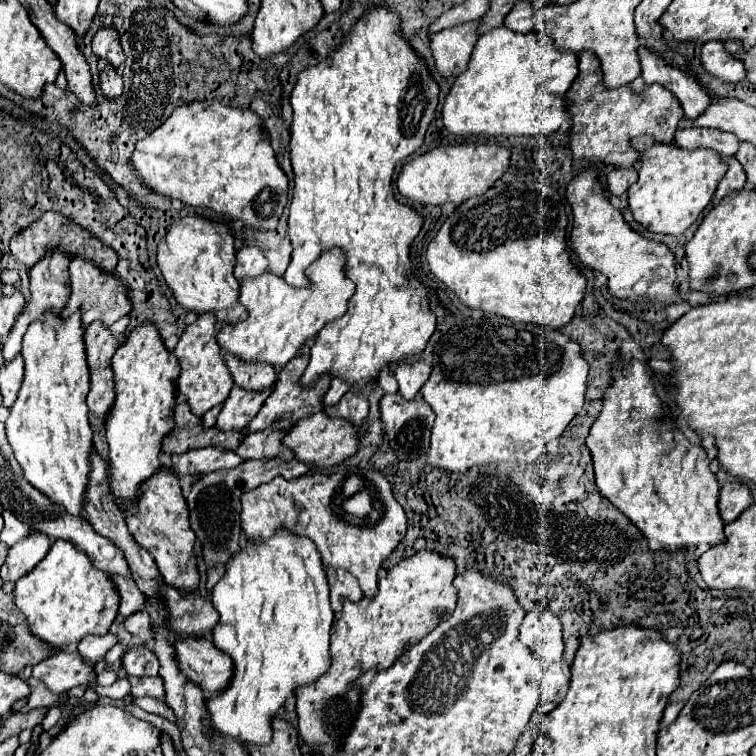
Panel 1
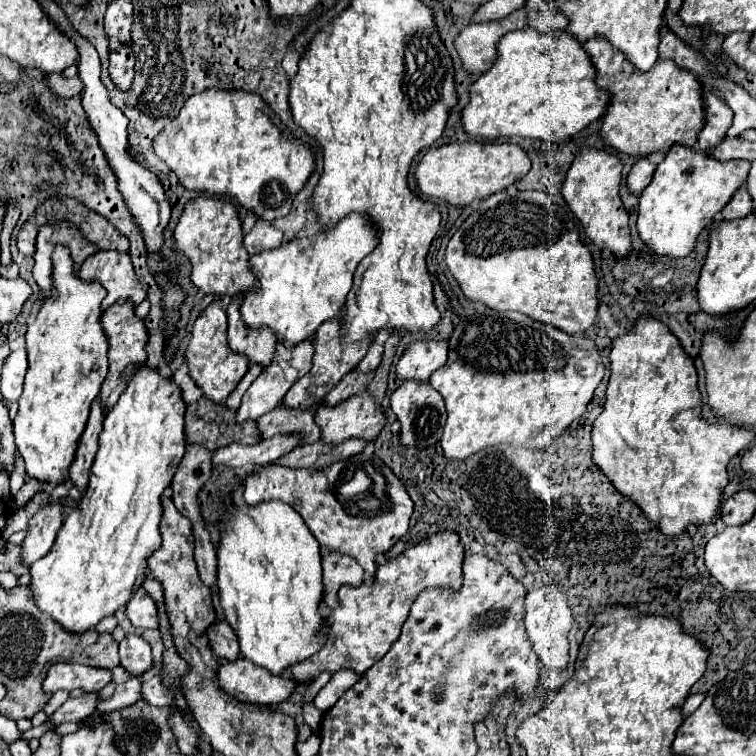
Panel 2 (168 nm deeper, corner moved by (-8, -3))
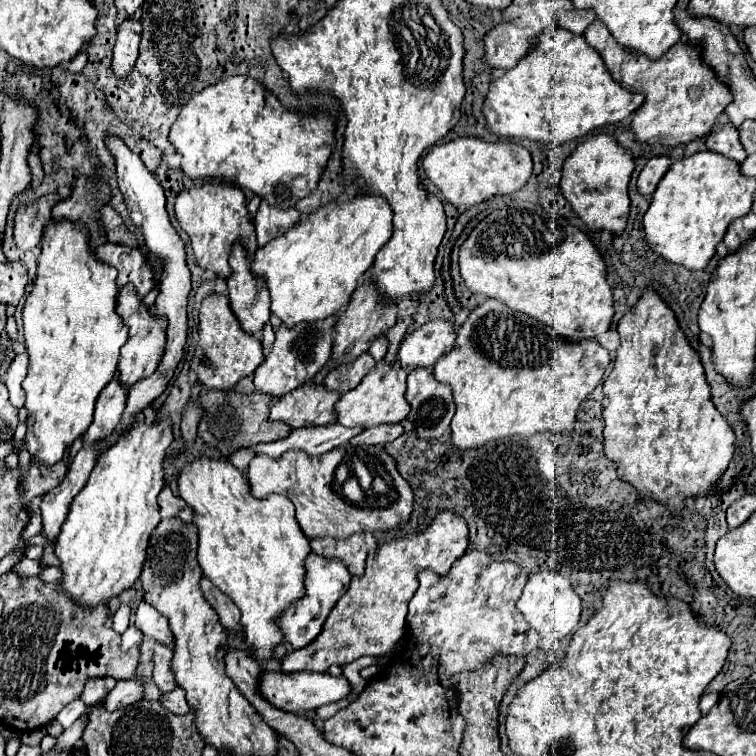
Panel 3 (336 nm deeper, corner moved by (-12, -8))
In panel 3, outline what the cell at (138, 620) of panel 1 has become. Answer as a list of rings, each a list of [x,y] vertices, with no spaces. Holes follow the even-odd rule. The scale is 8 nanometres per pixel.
[[[154,644],[152,650],[154,650],[152,678],[154,678],[156,686],[160,688],[160,692],[172,692],[178,686],[174,680],[174,674],[172,674],[172,650],[164,648],[162,644]]]

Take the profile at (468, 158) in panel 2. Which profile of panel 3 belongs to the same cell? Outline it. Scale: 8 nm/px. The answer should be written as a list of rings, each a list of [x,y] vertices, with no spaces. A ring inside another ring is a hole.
[[[464,136],[434,146],[422,160],[422,166],[448,202],[470,208],[486,198],[518,192],[532,174],[532,156],[516,142],[486,142],[474,136]]]

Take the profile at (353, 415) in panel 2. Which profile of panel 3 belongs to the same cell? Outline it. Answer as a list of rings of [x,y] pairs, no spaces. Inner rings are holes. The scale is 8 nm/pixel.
[[[380,360],[366,376],[364,380],[350,392],[346,392],[338,404],[338,422],[344,426],[356,426],[356,424],[364,424],[366,428],[370,426],[378,426],[378,424],[394,424],[400,422],[402,418],[408,416],[410,412],[410,404],[406,402],[404,394],[406,394],[406,376],[408,376],[410,368],[404,368],[400,364],[392,366],[386,360]]]

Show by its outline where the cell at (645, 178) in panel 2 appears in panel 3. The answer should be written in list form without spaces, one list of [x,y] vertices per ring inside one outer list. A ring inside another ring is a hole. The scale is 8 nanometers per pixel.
[[[668,156],[650,158],[646,162],[646,166],[642,168],[640,176],[638,176],[638,192],[644,194],[644,196],[652,196],[658,182],[662,180],[662,176],[666,174],[668,168],[670,168],[670,158]]]

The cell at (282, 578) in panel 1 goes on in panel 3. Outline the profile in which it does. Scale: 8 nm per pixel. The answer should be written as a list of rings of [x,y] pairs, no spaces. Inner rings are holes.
[[[198,458],[188,462],[178,476],[178,496],[192,506],[192,522],[198,528],[198,564],[204,570],[204,576],[210,578],[242,612],[242,624],[246,628],[246,642],[254,646],[256,654],[262,660],[272,658],[272,648],[280,644],[280,632],[272,624],[272,616],[286,608],[292,600],[300,598],[304,592],[304,560],[310,554],[310,544],[300,532],[300,526],[294,518],[292,502],[282,494],[270,494],[266,498],[254,498],[246,476],[226,458]]]

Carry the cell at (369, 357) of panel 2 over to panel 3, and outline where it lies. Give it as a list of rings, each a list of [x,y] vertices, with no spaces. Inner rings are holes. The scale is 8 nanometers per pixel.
[[[378,336],[378,338],[372,342],[372,346],[370,346],[368,352],[372,354],[372,358],[374,358],[376,362],[380,362],[380,360],[384,358],[384,354],[388,352],[388,340],[386,340],[386,336]]]

